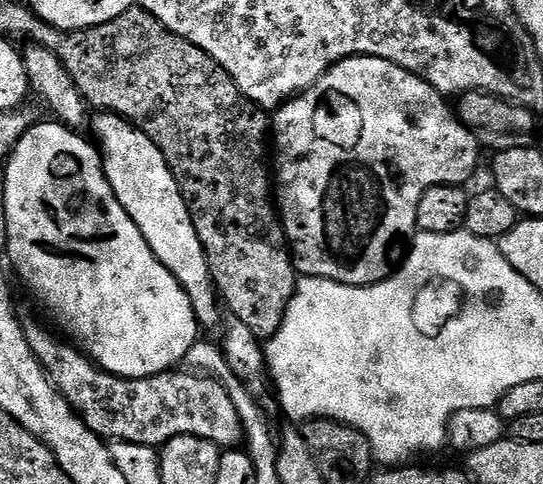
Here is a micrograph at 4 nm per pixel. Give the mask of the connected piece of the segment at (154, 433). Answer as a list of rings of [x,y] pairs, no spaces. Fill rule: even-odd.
[[[25,324],[24,334],[60,394],[70,402],[86,427],[105,442],[162,447],[175,437],[201,437],[227,451],[245,440],[240,413],[223,380],[196,371],[169,371],[142,379],[115,377],[75,344],[59,341],[40,325]]]

